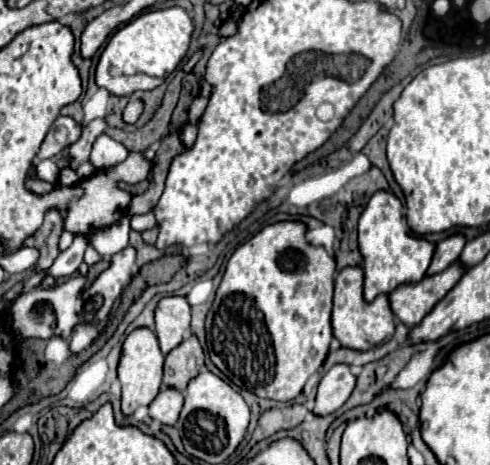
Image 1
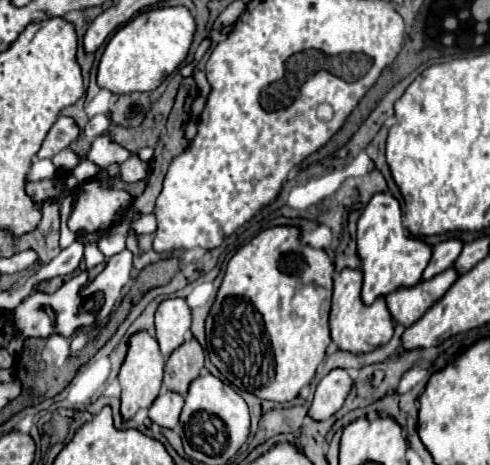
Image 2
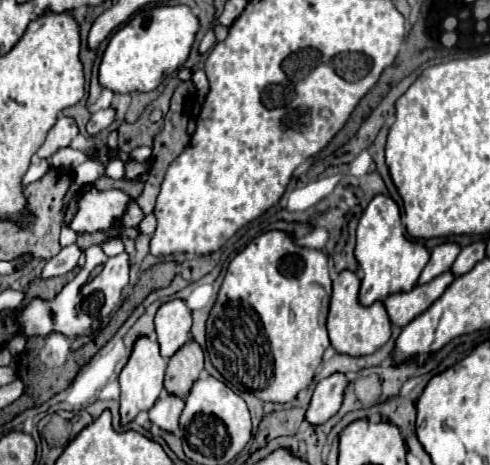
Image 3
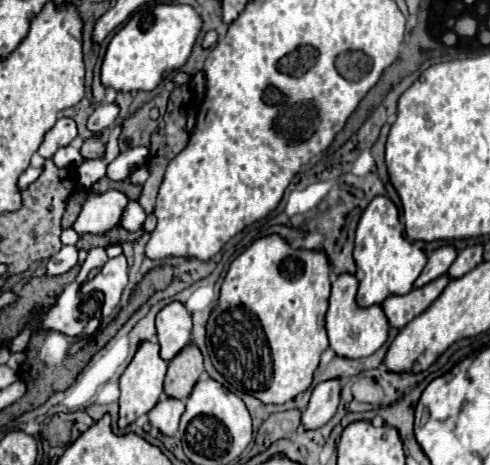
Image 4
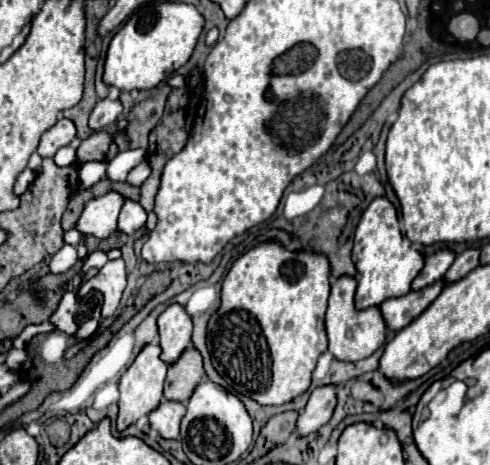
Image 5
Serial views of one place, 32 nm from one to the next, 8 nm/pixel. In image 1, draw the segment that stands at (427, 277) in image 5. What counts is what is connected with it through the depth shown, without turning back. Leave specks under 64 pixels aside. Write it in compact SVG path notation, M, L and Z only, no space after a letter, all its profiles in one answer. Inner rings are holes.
M460 232L440 240L436 244L436 254L432 258L432 264L430 264L428 272L442 272L444 268L448 268L448 264L452 264L452 260L460 258L464 246L466 246L466 236L460 234Z

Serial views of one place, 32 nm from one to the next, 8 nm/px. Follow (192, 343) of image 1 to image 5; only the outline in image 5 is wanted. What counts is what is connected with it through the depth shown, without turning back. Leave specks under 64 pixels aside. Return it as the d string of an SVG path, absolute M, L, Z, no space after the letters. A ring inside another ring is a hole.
M194 346L186 348L180 354L180 358L168 366L164 396L168 400L178 400L178 402L188 400L196 384L200 382L202 374L204 374L204 366L202 366L200 352Z

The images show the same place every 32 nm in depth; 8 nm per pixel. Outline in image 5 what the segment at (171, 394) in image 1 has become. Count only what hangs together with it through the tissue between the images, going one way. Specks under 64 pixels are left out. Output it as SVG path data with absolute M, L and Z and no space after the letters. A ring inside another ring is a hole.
M162 398L160 406L148 414L150 426L154 430L158 430L158 434L162 438L176 438L184 412L186 412L184 402L174 402L174 400Z

